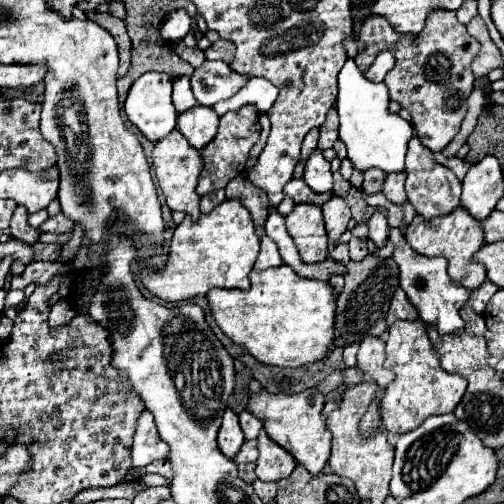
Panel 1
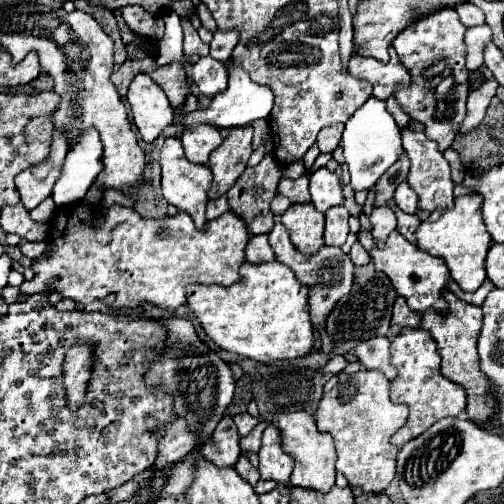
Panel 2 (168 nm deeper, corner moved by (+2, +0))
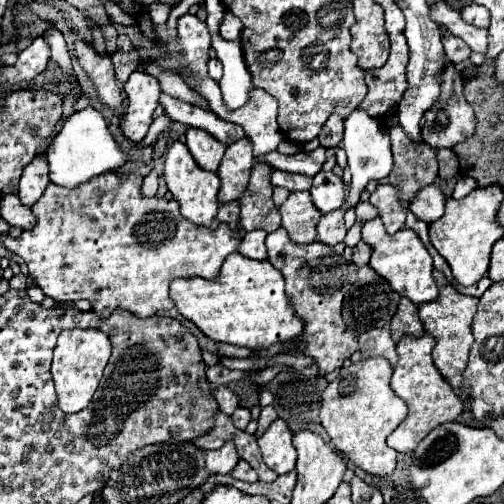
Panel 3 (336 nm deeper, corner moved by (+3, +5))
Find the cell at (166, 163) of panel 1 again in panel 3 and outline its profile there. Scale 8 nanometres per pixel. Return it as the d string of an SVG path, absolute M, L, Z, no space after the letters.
M178 140L166 152L164 180L166 180L166 186L172 192L174 200L180 204L180 212L186 220L194 222L196 226L204 226L204 228L216 228L220 224L218 218L216 218L216 210L218 210L216 194L218 194L218 188L220 188L218 174L200 170L200 166L196 166L192 154L188 154L188 148Z

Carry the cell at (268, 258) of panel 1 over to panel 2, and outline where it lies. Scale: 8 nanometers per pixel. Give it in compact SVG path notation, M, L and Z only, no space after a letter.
M251 235L247 247L245 247L245 261L247 263L267 263L273 261L275 253L267 241L267 235Z

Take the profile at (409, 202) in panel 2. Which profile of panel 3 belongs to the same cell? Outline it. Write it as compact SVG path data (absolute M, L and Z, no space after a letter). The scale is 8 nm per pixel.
M430 184L416 192L416 198L410 200L408 208L416 218L430 224L444 214L444 202L446 202L446 196L442 194L442 190L434 184Z

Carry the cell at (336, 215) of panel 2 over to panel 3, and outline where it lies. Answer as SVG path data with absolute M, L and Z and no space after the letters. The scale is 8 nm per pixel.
M332 210L324 214L318 222L318 242L326 242L328 246L336 246L344 240L346 228L344 228L344 210Z

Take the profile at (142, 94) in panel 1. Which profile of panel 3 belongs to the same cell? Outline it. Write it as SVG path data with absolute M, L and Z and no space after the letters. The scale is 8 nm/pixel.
M136 70L124 84L124 92L128 96L128 110L122 130L126 138L140 142L152 124L154 110L160 106L162 90L154 76Z

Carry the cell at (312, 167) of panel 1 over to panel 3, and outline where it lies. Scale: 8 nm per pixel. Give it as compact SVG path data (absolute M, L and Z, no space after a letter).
M324 170L314 176L310 194L312 194L314 206L322 214L332 212L336 208L342 208L342 204L346 200L346 190L344 190L342 178L336 176L334 172L324 172Z

